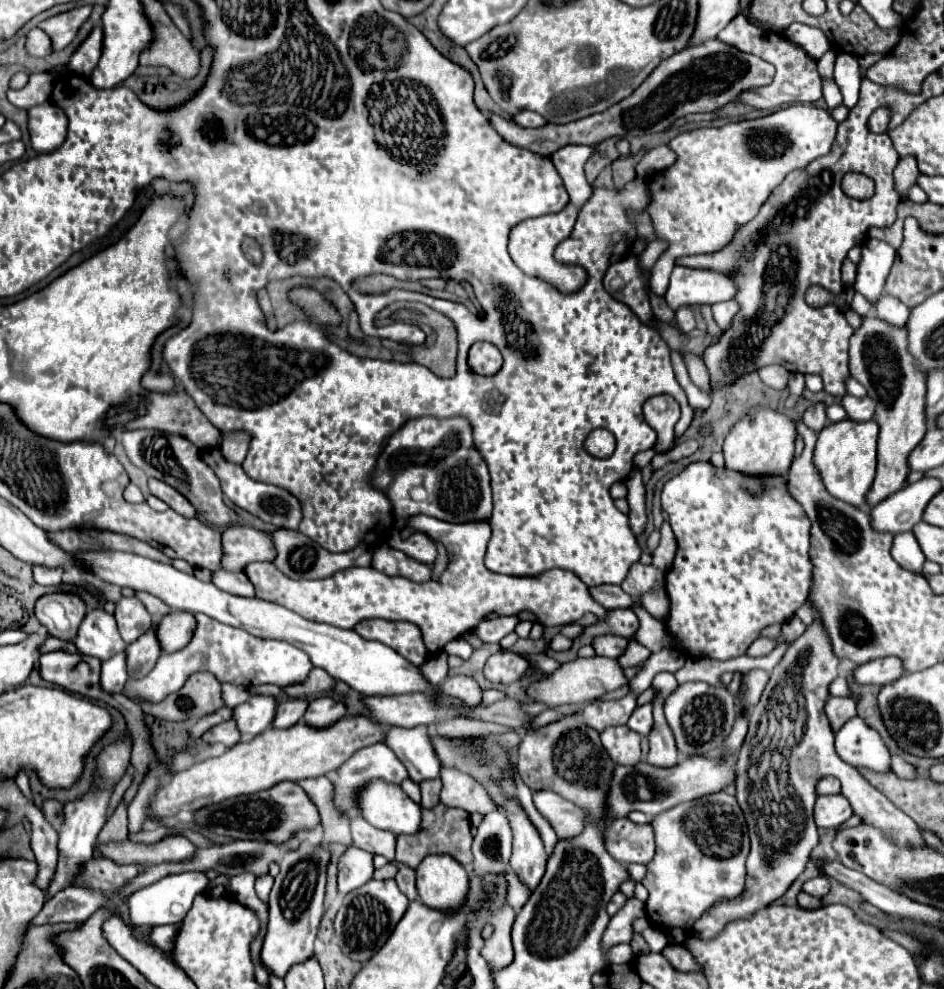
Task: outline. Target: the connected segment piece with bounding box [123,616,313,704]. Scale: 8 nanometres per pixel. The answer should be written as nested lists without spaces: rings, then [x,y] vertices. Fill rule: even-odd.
[[[195,616],[195,618],[197,618],[197,630],[191,642],[173,654],[161,654],[155,668],[145,678],[129,680],[123,690],[127,698],[135,700],[135,704],[161,702],[169,694],[177,692],[187,682],[187,676],[195,672],[211,672],[221,684],[229,682],[245,688],[255,688],[261,684],[275,684],[275,686],[299,684],[305,682],[309,672],[313,670],[313,664],[307,658],[307,654],[295,648],[293,644],[287,644],[283,640],[259,640],[249,632],[231,628],[227,624],[219,624],[209,616]]]

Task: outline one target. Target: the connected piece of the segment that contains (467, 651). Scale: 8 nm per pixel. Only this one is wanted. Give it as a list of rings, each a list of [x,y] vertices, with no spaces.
[[[459,638],[459,640],[451,640],[449,644],[446,644],[444,646],[444,651],[448,655],[455,655],[467,660],[471,656],[473,648],[463,638]]]

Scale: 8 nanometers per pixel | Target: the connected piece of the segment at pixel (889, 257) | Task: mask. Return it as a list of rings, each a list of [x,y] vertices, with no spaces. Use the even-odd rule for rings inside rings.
[[[867,238],[863,242],[863,254],[857,266],[857,278],[853,288],[875,304],[883,292],[883,284],[891,270],[893,260],[895,260],[895,248],[891,248],[891,244]]]

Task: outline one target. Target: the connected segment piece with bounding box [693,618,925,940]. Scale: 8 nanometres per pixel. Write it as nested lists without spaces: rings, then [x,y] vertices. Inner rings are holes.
[[[817,618],[787,648],[781,662],[773,668],[769,684],[765,686],[759,704],[751,710],[749,732],[747,732],[747,738],[741,746],[741,752],[739,752],[737,782],[735,782],[737,802],[739,802],[739,806],[745,814],[747,828],[749,828],[749,838],[751,838],[751,854],[747,858],[747,880],[745,880],[743,892],[739,896],[735,896],[735,900],[719,900],[693,924],[693,934],[697,938],[713,940],[727,926],[727,922],[741,920],[741,918],[751,918],[761,908],[767,908],[773,900],[783,896],[787,892],[787,888],[791,886],[791,882],[805,870],[805,866],[811,858],[811,850],[819,844],[817,828],[813,824],[813,804],[815,804],[815,784],[823,776],[839,778],[843,794],[847,796],[849,804],[853,806],[853,814],[859,816],[861,822],[871,824],[871,826],[879,828],[881,832],[887,832],[887,840],[895,840],[895,844],[899,844],[899,846],[919,846],[919,848],[923,848],[925,838],[923,838],[921,828],[905,812],[895,808],[895,804],[891,804],[881,792],[877,792],[857,772],[857,768],[851,768],[849,764],[845,764],[833,748],[835,734],[829,726],[829,720],[823,712],[823,706],[825,706],[825,700],[829,696],[827,688],[837,678],[837,666],[839,666],[839,658],[835,656],[835,652],[831,648],[831,640],[827,636],[827,630],[823,628],[823,622]],[[791,688],[801,688],[801,698],[803,698],[803,704],[805,704],[805,714],[803,716],[797,716],[795,702],[791,702]]]

